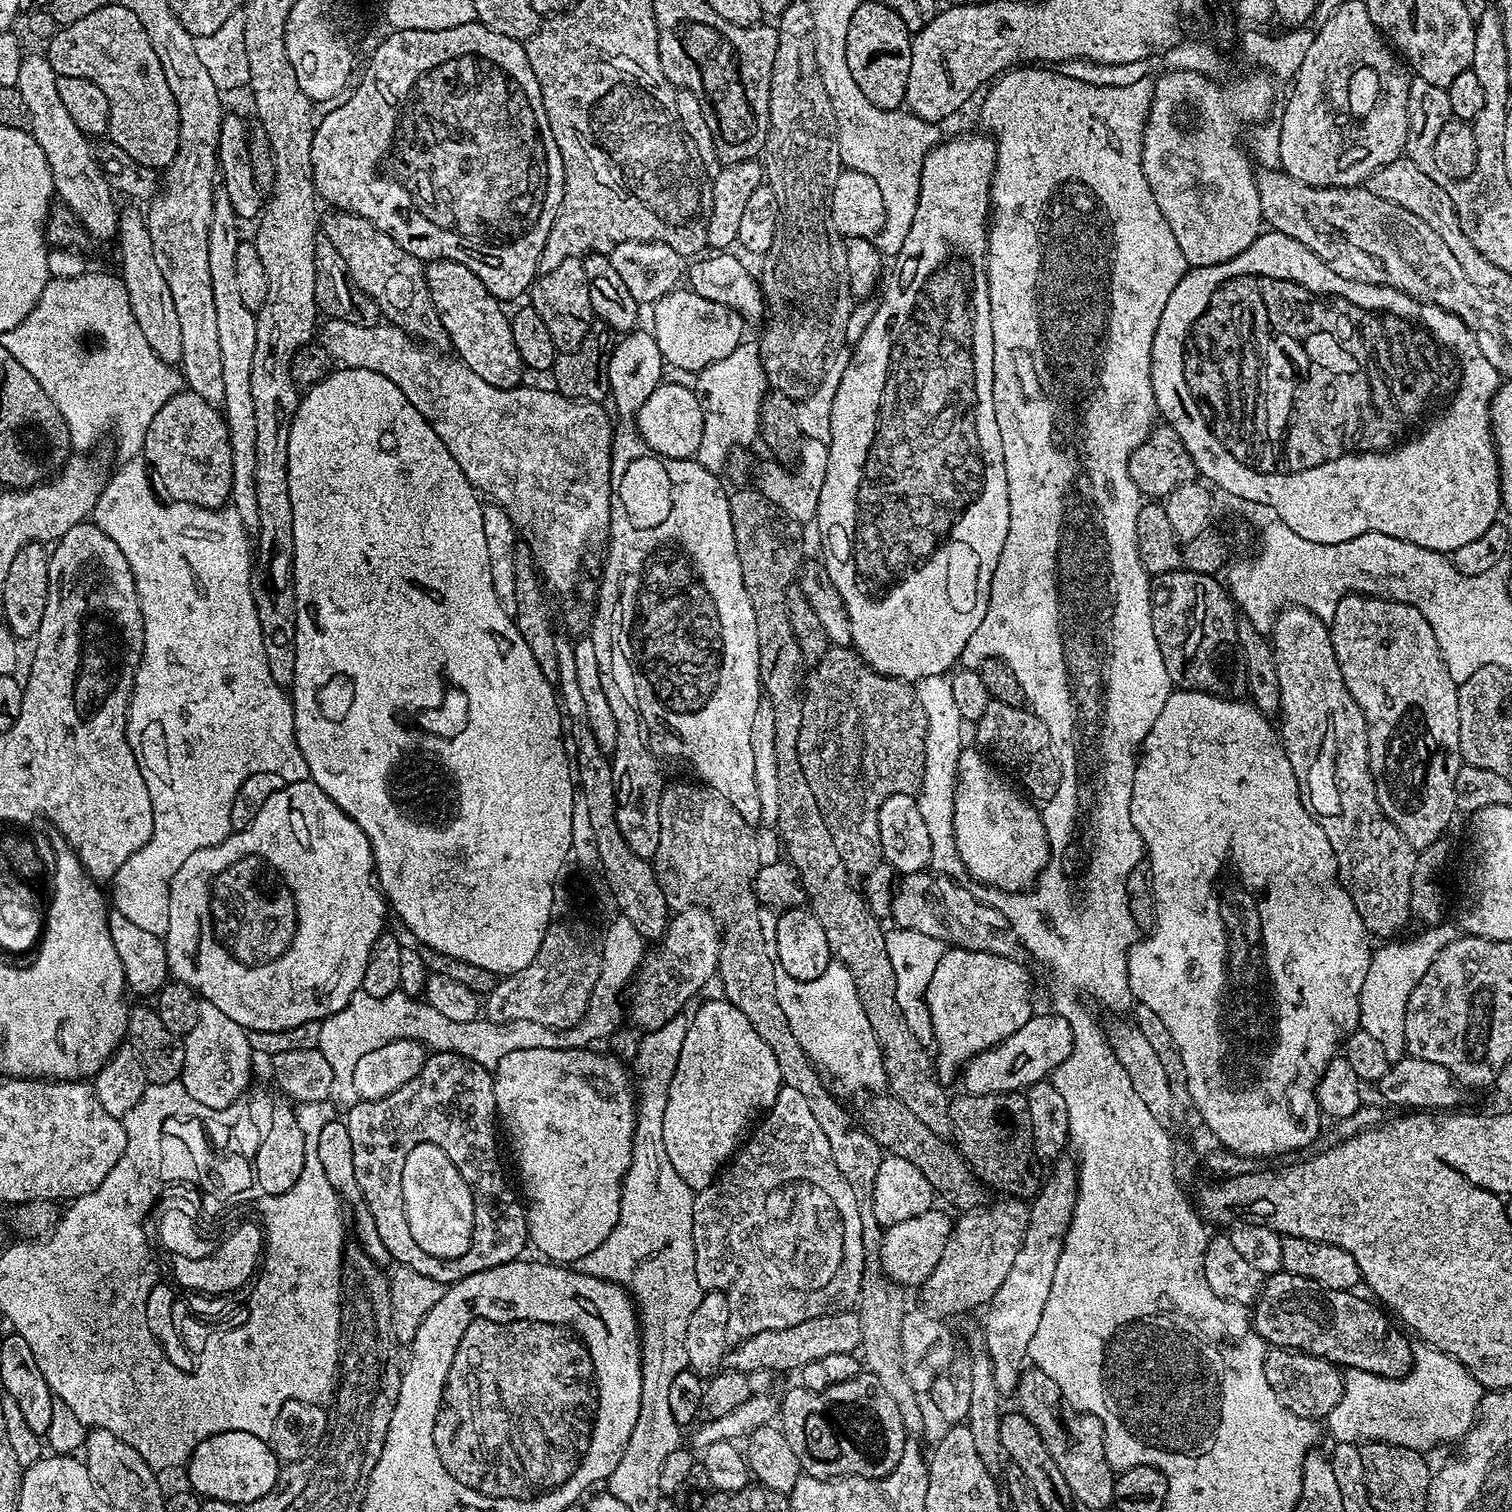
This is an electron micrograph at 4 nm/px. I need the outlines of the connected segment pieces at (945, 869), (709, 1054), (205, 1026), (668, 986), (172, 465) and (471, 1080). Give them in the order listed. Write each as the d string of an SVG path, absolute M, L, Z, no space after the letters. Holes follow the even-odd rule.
M930 675L915 681L916 696L923 708L925 717L924 756L925 766L922 782L918 790L917 804L922 822L929 831L931 858L929 867L938 874L954 874L961 869L960 856L957 853L956 839L953 836L954 798L956 797L957 764L963 751L962 727L964 721L955 705L951 692L952 680L949 675Z
M725 998L708 1000L697 1010L696 1017L688 1020L686 1042L682 1042L682 1054L678 1054L678 1066L674 1070L666 1098L666 1110L662 1118L662 1146L666 1146L666 1154L678 1178L682 1178L682 1182L686 1182L693 1193L712 1185L741 1147L742 1137L749 1131L753 1121L772 1107L781 1087L779 1066L773 1050L754 1030L746 1015L730 1001Z
M207 1002L201 1003L198 1026L194 1026L194 1030L190 1030L188 1035L183 1037L182 1043L184 1045L182 1083L186 1094L190 1094L190 1098L194 1098L194 1102L202 1102L202 1106L223 1110L229 1108L231 1104L235 1104L249 1091L247 1088L248 1083L252 1080L254 1053L248 1041L248 1032L242 1026L238 1026L238 1022L226 1018L226 1014L222 1014L222 1010L218 1010L218 1006Z
M688 908L677 911L671 917L668 931L655 945L653 950L645 951L644 961L640 969L636 971L636 977L626 992L626 1016L633 1020L638 1027L644 1028L645 1033L650 1033L656 1028L661 1028L666 1022L670 1022L675 1016L681 1015L684 1007L703 990L708 984L708 979L717 975L719 966L719 952L721 943L721 927L719 922L712 917L706 909Z
M187 390L170 398L170 402L154 414L154 422L150 422L146 430L142 455L148 463L151 479L169 501L184 500L187 504L217 510L229 503L232 495L232 446L228 422L223 411L206 402L206 398Z
M432 1052L425 1059L422 1070L418 1070L418 1074L410 1078L406 1086L394 1090L394 1094L386 1094L386 1098L361 1100L353 1108L347 1109L346 1123L354 1152L354 1171L358 1187L374 1218L379 1237L397 1265L409 1267L418 1274L451 1286L470 1274L509 1264L511 1260L521 1259L525 1255L524 1247L527 1249L530 1244L525 1205L517 1193L516 1197L512 1192L500 1192L504 1188L504 1168L500 1165L500 1152L496 1149L498 1117L494 1102L494 1082L489 1069L453 1052ZM416 1144L433 1144L446 1150L446 1158L450 1158L450 1162L458 1166L458 1174L462 1174L462 1178L466 1178L466 1182L472 1187L472 1197L476 1203L472 1245L466 1254L453 1260L427 1256L422 1246L418 1246L418 1242L414 1242L414 1237L410 1235L410 1222L406 1222L406 1210L402 1202L402 1165L406 1162L406 1154L410 1154Z

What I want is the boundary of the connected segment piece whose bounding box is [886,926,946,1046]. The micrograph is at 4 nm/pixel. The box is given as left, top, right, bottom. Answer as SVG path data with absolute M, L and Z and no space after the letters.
M893 927L886 935L886 954L890 954L890 966L894 966L894 982L898 986L898 1006L906 1017L910 1034L925 1046L933 1043L934 1022L930 1022L930 1010L926 1002L926 990L930 978L934 978L934 966L944 957L946 948L940 941L909 928Z

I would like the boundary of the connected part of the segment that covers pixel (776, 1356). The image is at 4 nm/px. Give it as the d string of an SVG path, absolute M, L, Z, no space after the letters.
M855 1311L830 1313L810 1321L789 1326L784 1330L766 1330L750 1338L733 1343L724 1355L724 1364L731 1371L792 1372L802 1369L806 1362L826 1358L829 1354L853 1354L860 1348L860 1317Z

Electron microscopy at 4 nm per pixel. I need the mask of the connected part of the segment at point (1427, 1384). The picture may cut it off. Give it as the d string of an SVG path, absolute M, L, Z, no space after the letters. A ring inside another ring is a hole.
M1423 1342L1412 1349L1412 1371L1407 1376L1395 1380L1350 1368L1343 1373L1343 1378L1342 1398L1338 1398L1338 1406L1326 1418L1326 1432L1333 1436L1333 1441L1341 1444L1383 1442L1425 1454L1431 1453L1435 1444L1459 1441L1467 1436L1478 1419L1486 1395L1486 1389L1462 1362ZM1408 1384L1412 1384L1412 1428L1396 1428L1396 1388L1408 1388Z

